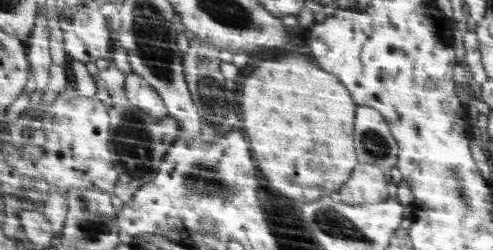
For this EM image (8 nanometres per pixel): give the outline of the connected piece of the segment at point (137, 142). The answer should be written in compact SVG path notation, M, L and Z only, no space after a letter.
M113 55L107 69L99 71L92 80L96 82L95 96L108 108L108 116L110 116L108 148L110 148L112 162L118 170L118 184L114 187L114 194L120 200L128 202L143 184L150 182L156 176L160 160L165 157L164 154L177 139L176 134L179 134L180 127L178 121L170 114L164 119L156 120L143 110L136 108L127 99L126 92L124 92L125 75L120 71Z

